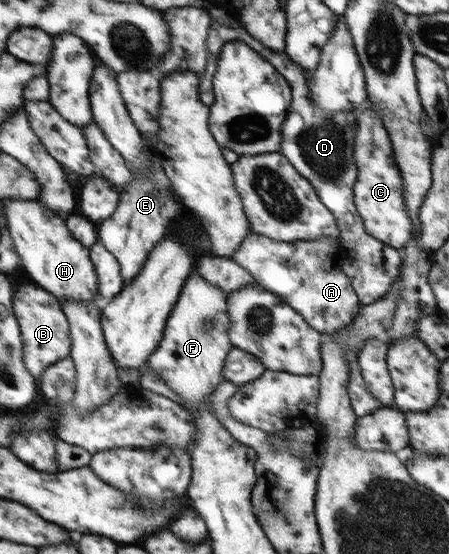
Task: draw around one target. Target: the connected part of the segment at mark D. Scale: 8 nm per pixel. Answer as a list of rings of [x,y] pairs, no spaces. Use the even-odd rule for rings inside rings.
[[[214,18],[211,20],[207,36],[207,67],[202,73],[200,88],[201,100],[208,106],[214,102],[212,81],[217,69],[219,54],[227,42],[243,42],[251,46],[251,49],[262,54],[290,82],[293,89],[293,103],[282,125],[283,140],[279,152],[288,159],[303,178],[311,183],[323,205],[327,206],[327,209],[330,209],[337,219],[343,256],[340,261],[341,268],[350,278],[362,306],[369,306],[382,300],[390,292],[394,281],[400,275],[404,258],[402,251],[387,246],[386,242],[378,241],[364,229],[364,222],[354,205],[354,181],[357,181],[357,173],[359,173],[357,164],[355,164],[354,151],[358,112],[352,110],[326,113],[326,110],[320,109],[318,102],[313,100],[310,72],[301,70],[301,66],[285,53],[279,53],[270,46],[263,45],[263,42],[240,25],[230,26],[225,21]]]

